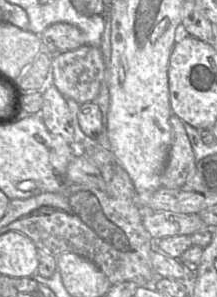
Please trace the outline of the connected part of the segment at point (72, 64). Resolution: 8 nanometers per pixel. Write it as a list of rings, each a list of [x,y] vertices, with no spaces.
[[[82,45],[52,59],[53,85],[64,97],[80,105],[97,98],[102,82],[106,81],[106,70],[102,53],[90,45]]]

